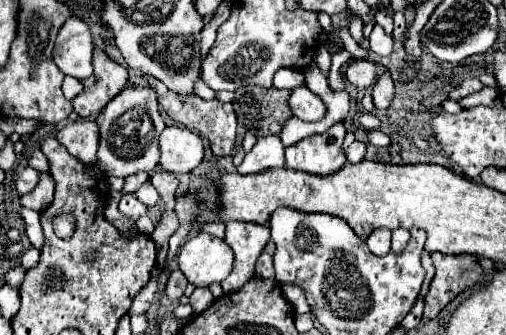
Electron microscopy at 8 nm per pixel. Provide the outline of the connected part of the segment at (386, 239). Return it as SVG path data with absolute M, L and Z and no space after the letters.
M376 229L366 239L366 245L374 255L386 255L390 251L390 229Z

